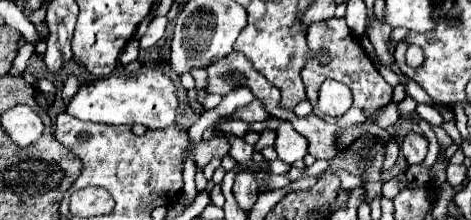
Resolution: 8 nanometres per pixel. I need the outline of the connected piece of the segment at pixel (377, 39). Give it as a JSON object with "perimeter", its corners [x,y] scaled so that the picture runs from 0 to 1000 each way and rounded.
{"perimeter":[[[792,86],[788,132],[783,132],[783,177],[788,177],[788,195],[792,195],[792,214],[796,214],[805,268],[813,277],[817,305],[826,305],[826,295],[834,286],[834,259],[830,259],[826,232],[822,232],[822,177],[826,177],[826,150],[830,150],[830,123],[822,123],[822,114],[805,105],[800,86]]]}

